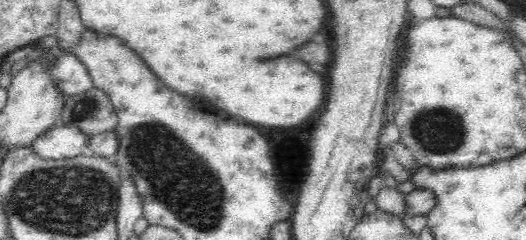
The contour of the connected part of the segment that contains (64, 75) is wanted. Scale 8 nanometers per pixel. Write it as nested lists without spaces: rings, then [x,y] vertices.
[[[65,52],[60,54],[60,56],[59,62],[53,67],[53,76],[57,78],[58,85],[62,87],[62,91],[68,96],[86,92],[93,85],[93,79],[89,74],[89,70],[86,69],[86,66],[74,54]]]

